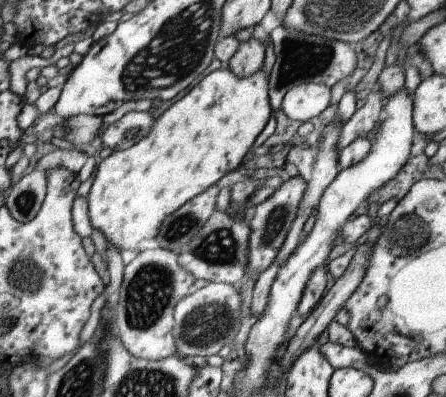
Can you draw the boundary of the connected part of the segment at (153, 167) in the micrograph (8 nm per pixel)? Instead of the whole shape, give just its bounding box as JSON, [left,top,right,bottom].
[85,67,270,252]

